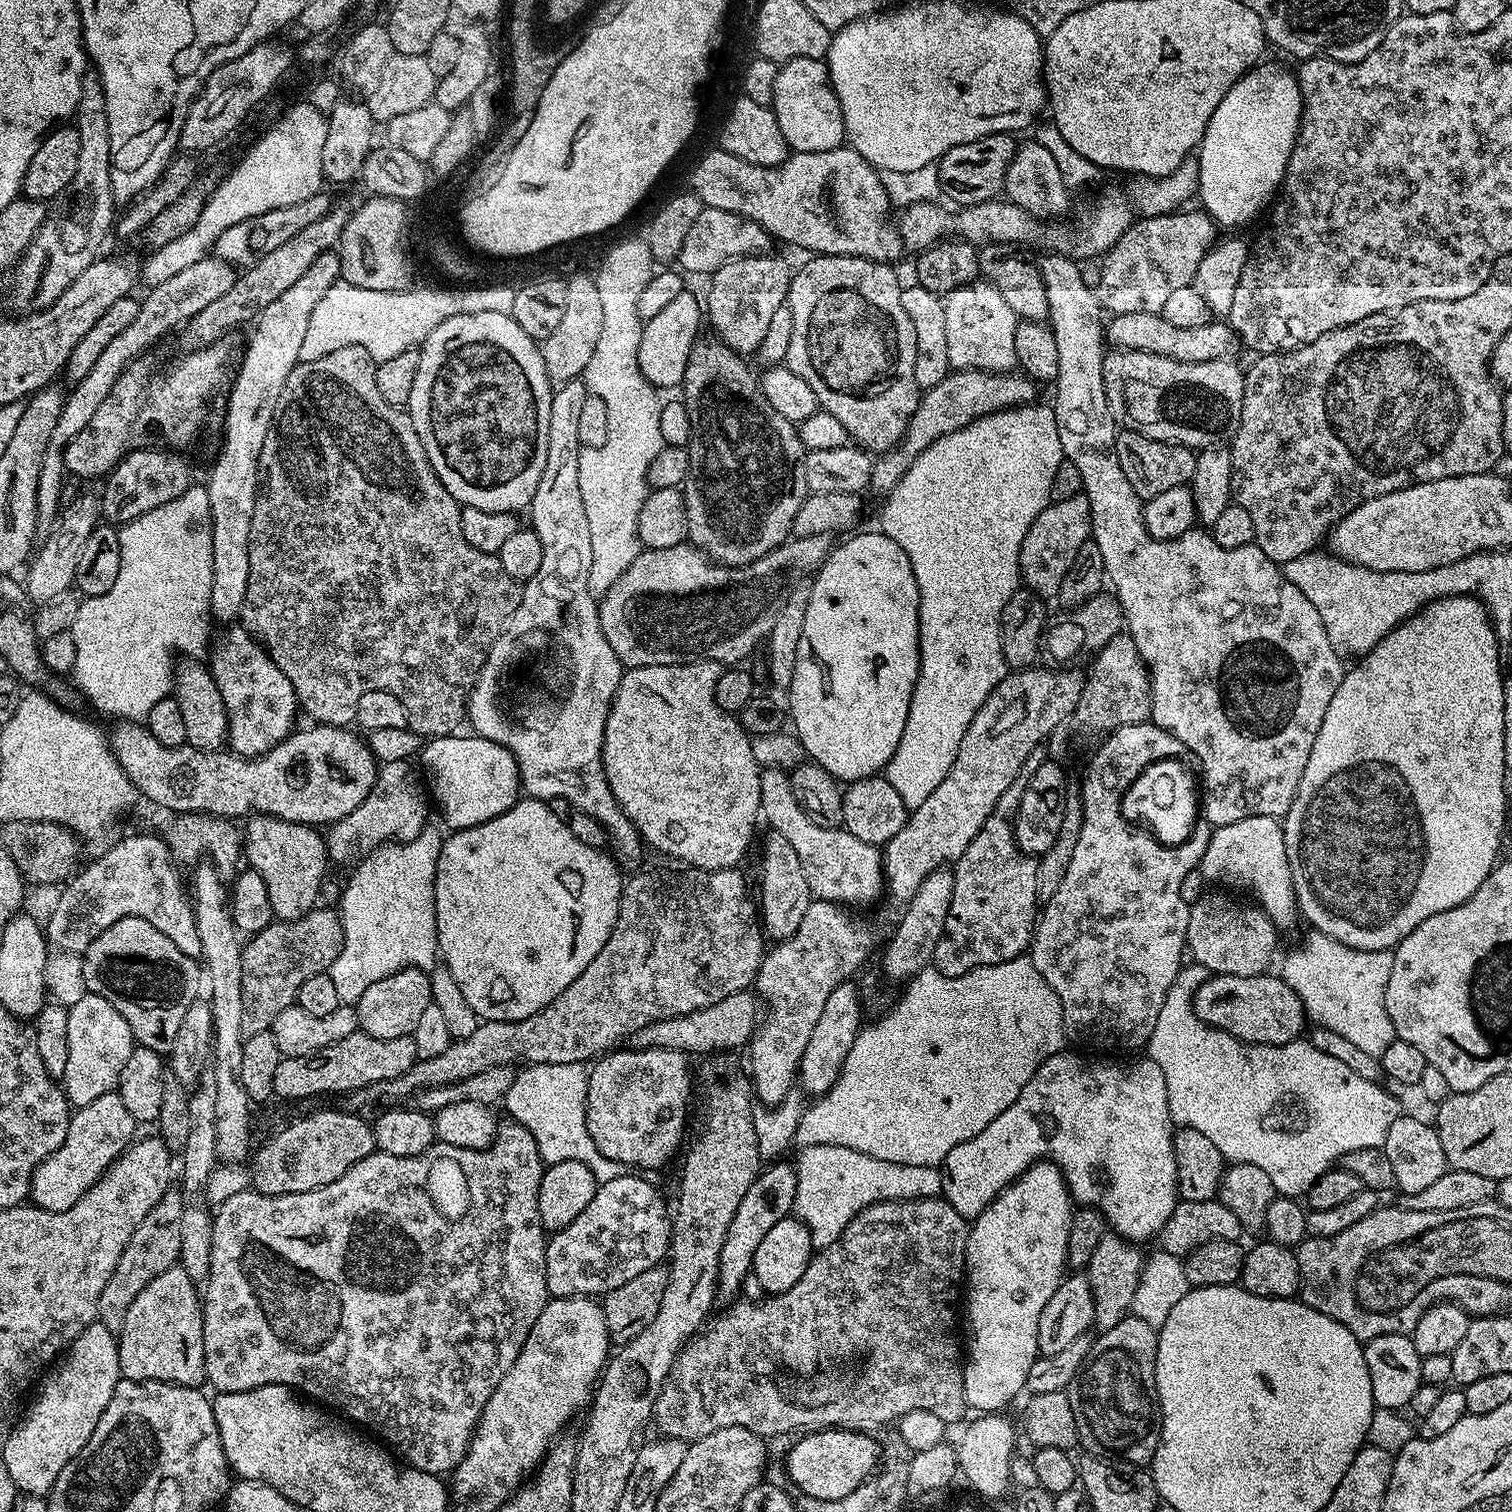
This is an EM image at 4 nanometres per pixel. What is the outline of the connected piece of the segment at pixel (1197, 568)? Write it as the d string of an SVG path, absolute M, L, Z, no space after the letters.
M1044 254L1038 260L1038 267L1042 276L1042 282L1046 288L1046 302L1048 303L1048 319L1054 342L1058 342L1058 378L1054 382L1056 388L1056 404L1051 405L1052 413L1058 426L1058 438L1062 442L1064 459L1074 462L1078 466L1078 474L1082 474L1084 483L1083 495L1090 502L1090 514L1092 515L1092 535L1098 550L1102 550L1102 562L1104 563L1104 575L1110 581L1111 591L1120 608L1124 611L1124 622L1132 641L1138 646L1140 657L1148 665L1148 675L1152 678L1152 714L1151 723L1157 724L1162 730L1166 730L1182 746L1191 750L1193 757L1200 759L1200 768L1204 771L1202 778L1202 816L1212 823L1212 826L1229 824L1230 822L1242 822L1242 818L1251 816L1274 816L1282 818L1286 813L1293 811L1296 802L1296 791L1302 782L1302 776L1306 770L1306 762L1310 762L1310 754L1314 750L1314 738L1322 730L1322 722L1326 718L1326 710L1330 710L1330 701L1342 682L1346 671L1345 661L1330 646L1330 638L1326 634L1326 626L1322 626L1322 618L1318 618L1318 610L1314 610L1310 598L1285 578L1281 565L1274 563L1256 543L1238 546L1237 548L1223 548L1207 531L1196 532L1190 530L1182 534L1177 540L1155 540L1148 532L1148 526L1144 522L1144 504L1142 498L1130 486L1126 474L1122 474L1122 466L1118 462L1116 453L1116 437L1118 425L1112 416L1112 411L1106 398L1106 386L1104 385L1104 357L1106 355L1106 324L1100 321L1102 305L1097 289L1092 288L1084 281L1080 268L1075 259L1064 254Z

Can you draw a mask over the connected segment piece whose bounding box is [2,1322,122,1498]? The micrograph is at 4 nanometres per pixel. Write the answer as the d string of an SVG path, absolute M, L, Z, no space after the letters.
M99 1322L86 1326L86 1330L82 1330L82 1334L78 1334L78 1338L74 1338L74 1342L68 1345L59 1363L39 1381L40 1397L29 1406L25 1416L23 1413L22 1419L13 1428L6 1446L2 1449L2 1463L6 1470L10 1470L10 1478L14 1478L21 1493L28 1495L29 1492L32 1496L47 1497L58 1474L62 1474L64 1467L80 1453L82 1446L86 1446L90 1434L94 1434L94 1426L98 1426L98 1418L102 1418L102 1410L106 1410L110 1398L114 1396L114 1386L118 1386L122 1378L119 1349L117 1333L106 1330L106 1326Z

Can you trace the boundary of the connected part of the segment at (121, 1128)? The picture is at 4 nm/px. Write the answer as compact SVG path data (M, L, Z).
M119 1091L107 1092L102 1094L102 1098L94 1098L94 1102L76 1108L68 1122L66 1142L62 1142L62 1146L58 1146L58 1150L54 1150L54 1154L47 1156L34 1170L31 1203L51 1212L70 1210L70 1206L85 1196L100 1181L109 1165L133 1143L136 1131L137 1122L130 1118L130 1110L122 1106Z

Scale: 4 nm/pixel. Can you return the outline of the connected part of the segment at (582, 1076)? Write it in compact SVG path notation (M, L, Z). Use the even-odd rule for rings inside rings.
M529 1064L517 1071L510 1090L504 1096L502 1108L517 1120L534 1138L545 1165L558 1162L582 1162L590 1166L597 1185L625 1175L625 1165L606 1158L594 1146L586 1126L589 1069L584 1064Z

